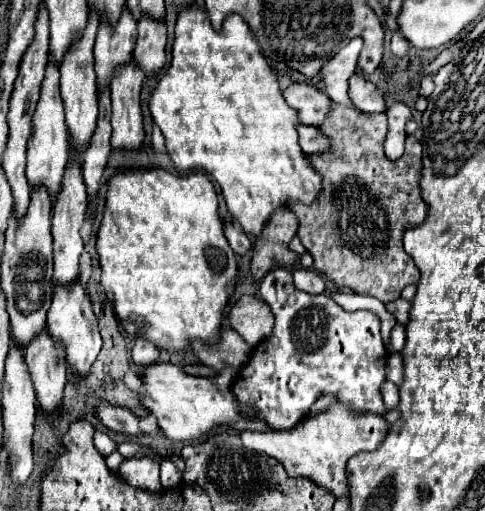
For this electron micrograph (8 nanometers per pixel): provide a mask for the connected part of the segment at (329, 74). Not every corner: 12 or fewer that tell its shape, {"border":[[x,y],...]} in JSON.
{"border":[[353,38],[321,70],[335,104],[351,106],[347,82],[357,70],[363,38]]}

